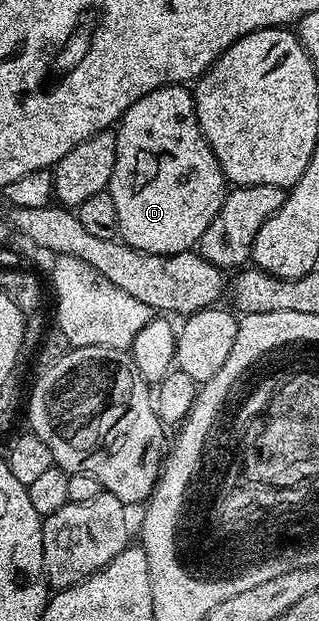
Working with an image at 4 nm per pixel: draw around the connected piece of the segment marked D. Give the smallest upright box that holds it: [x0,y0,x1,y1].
[106,84,226,256]

